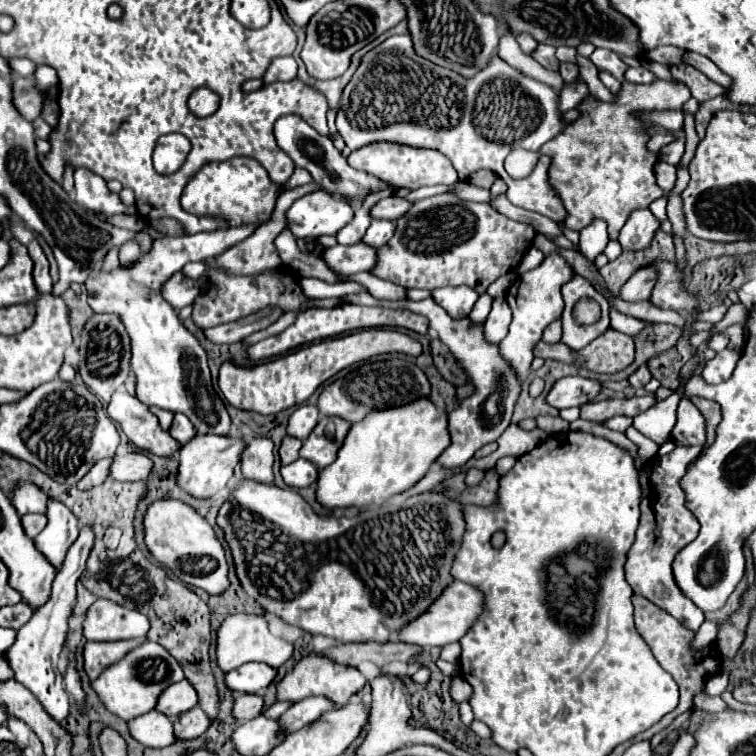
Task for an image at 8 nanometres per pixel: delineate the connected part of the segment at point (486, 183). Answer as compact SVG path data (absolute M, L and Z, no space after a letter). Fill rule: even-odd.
M478 170L478 172L474 172L474 176L470 176L470 182L480 188L490 188L494 184L494 180L496 180L496 176L490 170Z

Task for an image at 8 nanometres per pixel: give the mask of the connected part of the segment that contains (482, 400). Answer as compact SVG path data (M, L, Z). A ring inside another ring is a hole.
M363 291L358 294L345 295L341 297L341 300L343 303L356 305L410 308L412 312L426 316L430 320L430 326L438 332L440 340L450 348L456 362L468 374L468 380L474 386L474 392L472 392L472 396L462 400L456 410L452 410L448 414L450 446L438 458L438 464L442 468L454 468L454 466L466 464L478 448L482 448L488 442L496 442L500 438L500 434L510 426L516 402L518 402L520 392L522 392L522 384L518 380L518 374L510 366L510 362L500 356L500 344L492 344L484 338L484 324L474 324L470 318L452 318L432 298L420 301L380 302L372 297L368 291Z

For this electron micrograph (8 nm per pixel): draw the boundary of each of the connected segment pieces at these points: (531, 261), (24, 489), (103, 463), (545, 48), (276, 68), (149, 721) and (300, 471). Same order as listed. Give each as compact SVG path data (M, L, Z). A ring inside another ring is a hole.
M532 246L532 248L526 252L526 256L522 258L522 262L518 264L516 274L524 274L524 272L528 272L528 270L538 268L538 266L542 264L542 260L544 260L544 254L542 254L536 246Z
M20 484L14 492L12 504L18 510L18 514L30 514L30 512L46 514L48 496L38 488L34 488L34 484Z
M106 458L106 460L100 460L92 466L92 470L78 482L78 488L86 490L86 488L92 488L92 486L98 486L102 484L106 478L108 478L108 468L112 464L113 458Z
M540 42L540 44L536 46L536 50L532 52L532 58L538 60L542 66L546 66L546 68L550 68L550 70L558 70L558 64L560 64L560 62L556 60L554 52L556 52L554 46Z
M278 56L270 62L266 74L264 74L264 84L272 84L278 80L294 80L296 78L296 62L292 56Z
M150 710L150 712L130 720L128 730L136 742L140 742L142 746L148 746L148 748L166 748L172 742L176 742L172 720L156 710Z
M298 458L296 462L282 466L282 478L290 488L308 488L318 480L318 468L312 462Z

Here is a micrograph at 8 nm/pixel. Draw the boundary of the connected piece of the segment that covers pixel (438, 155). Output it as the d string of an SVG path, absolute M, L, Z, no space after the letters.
M374 142L374 144L362 146L348 156L348 164L356 170L364 170L368 174L382 178L390 182L392 186L404 186L410 190L416 190L420 186L458 182L454 166L442 152L426 150L426 148L412 148L404 144L394 144L394 142Z

